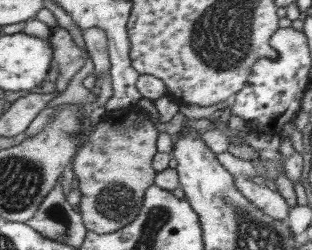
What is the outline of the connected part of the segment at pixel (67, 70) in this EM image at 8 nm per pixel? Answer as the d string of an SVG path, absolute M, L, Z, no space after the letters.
M56 25L51 29L49 43L53 48L53 63L58 67L55 89L51 96L61 93L70 78L78 71L89 57L86 49L77 47L68 35L66 29Z

